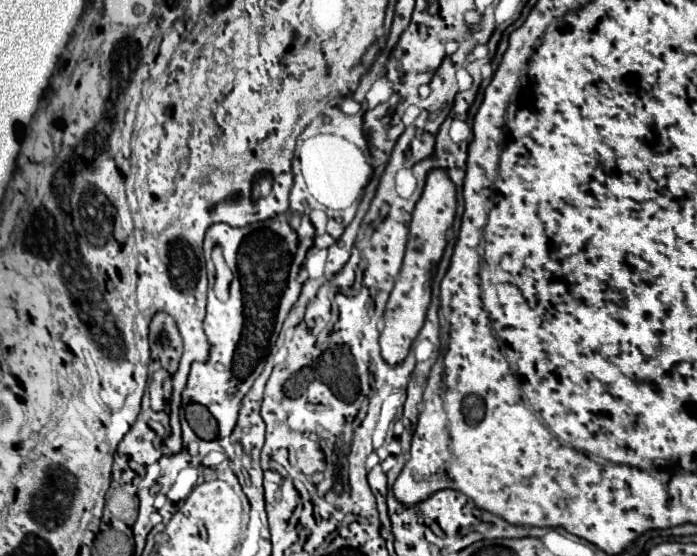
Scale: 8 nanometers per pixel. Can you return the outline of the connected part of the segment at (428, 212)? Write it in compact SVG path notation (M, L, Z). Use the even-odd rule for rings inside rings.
M432 169L426 177L424 193L414 207L404 263L384 311L386 325L384 331L380 333L381 355L392 365L400 363L408 355L412 341L416 339L416 335L424 325L426 309L430 303L430 281L437 268L434 265L443 256L446 247L446 229L452 225L454 215L456 215L456 187L444 169Z

